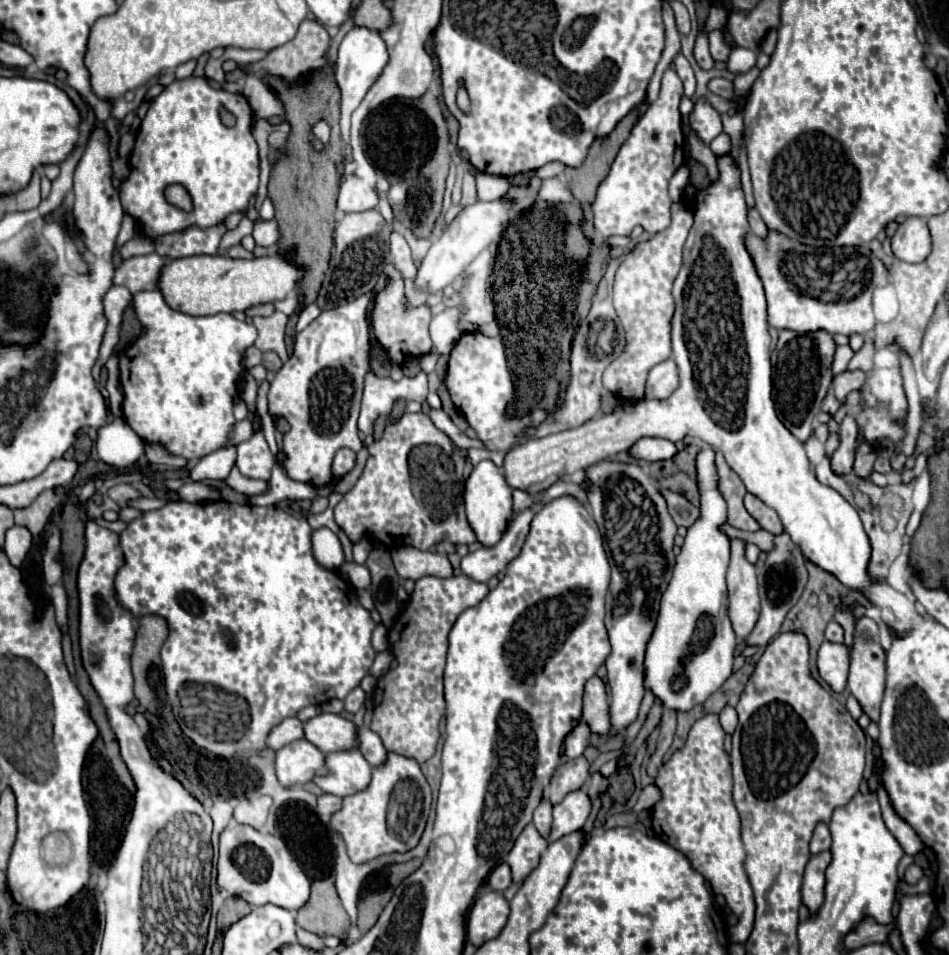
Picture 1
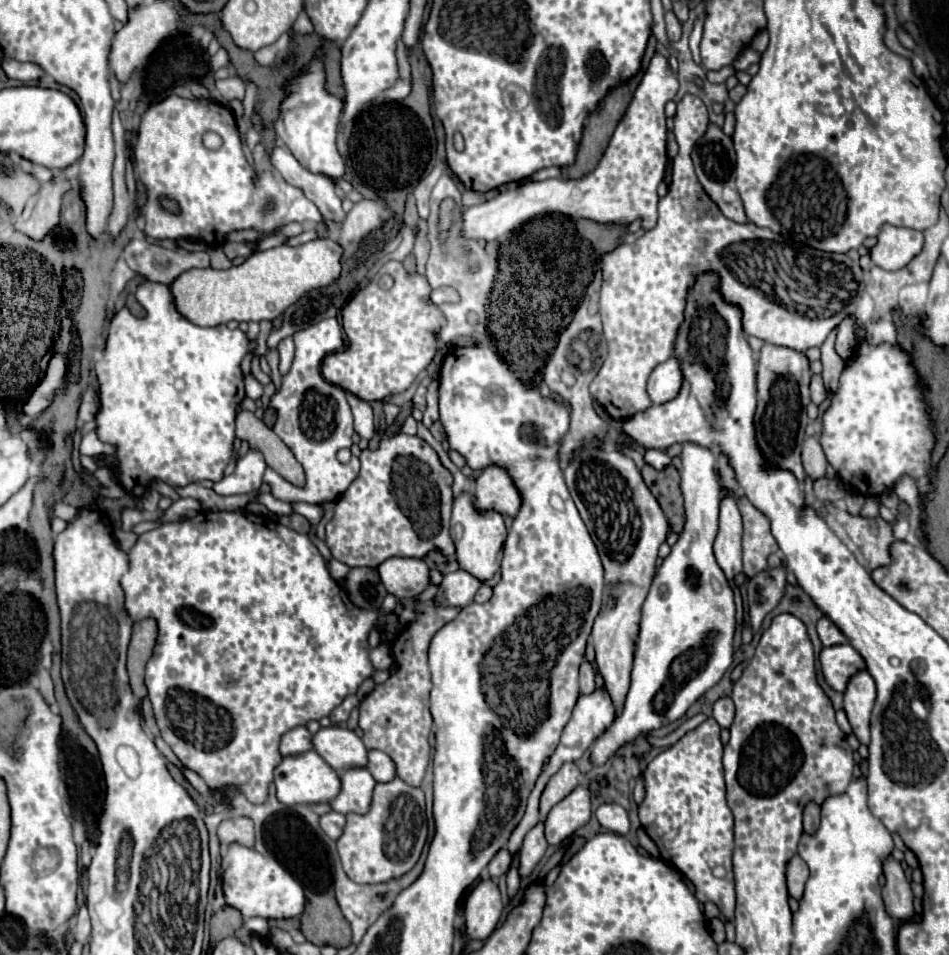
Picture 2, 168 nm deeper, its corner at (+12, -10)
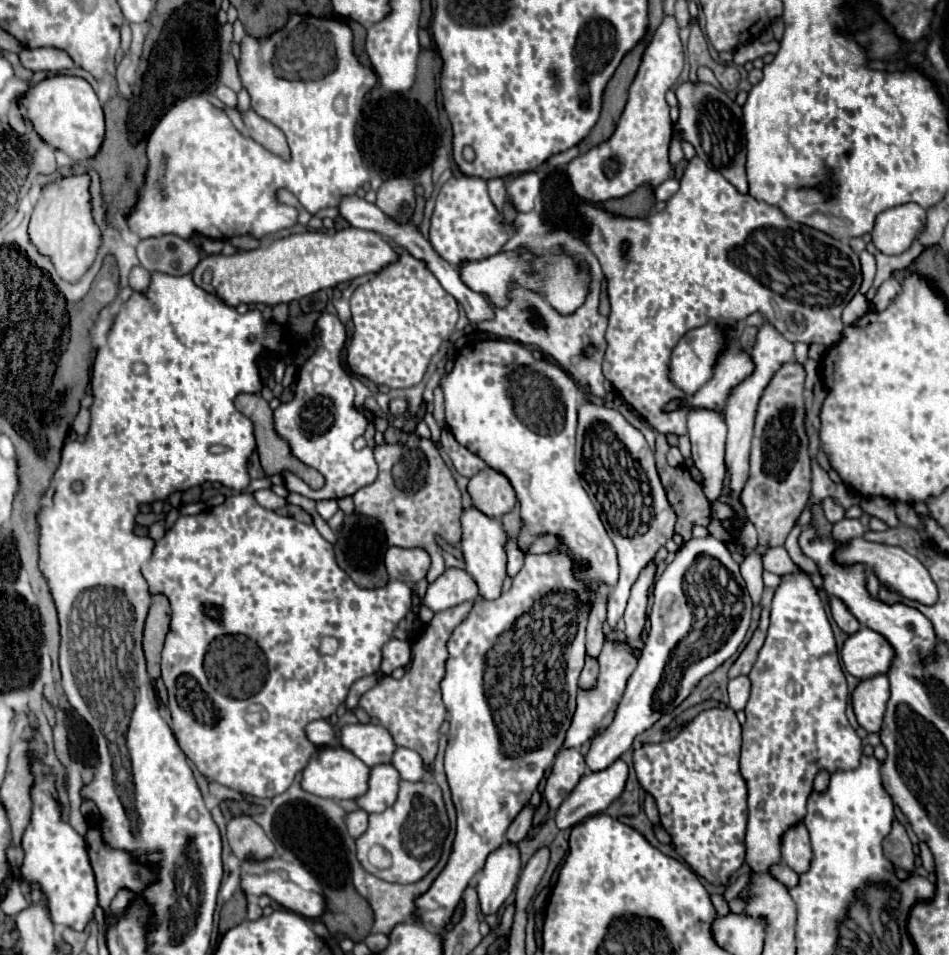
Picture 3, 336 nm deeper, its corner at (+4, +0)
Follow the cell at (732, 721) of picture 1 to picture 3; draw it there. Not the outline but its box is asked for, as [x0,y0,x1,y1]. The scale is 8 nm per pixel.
[729,676,751,712]

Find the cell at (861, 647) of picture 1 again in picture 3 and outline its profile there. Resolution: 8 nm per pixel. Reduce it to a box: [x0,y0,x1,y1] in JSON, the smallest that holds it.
[851,674,889,732]

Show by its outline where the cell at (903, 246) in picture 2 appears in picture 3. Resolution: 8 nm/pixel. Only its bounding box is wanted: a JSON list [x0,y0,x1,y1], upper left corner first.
[871,202,925,254]

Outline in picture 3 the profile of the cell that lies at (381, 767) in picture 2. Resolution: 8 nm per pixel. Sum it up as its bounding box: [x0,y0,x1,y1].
[393,748,425,782]

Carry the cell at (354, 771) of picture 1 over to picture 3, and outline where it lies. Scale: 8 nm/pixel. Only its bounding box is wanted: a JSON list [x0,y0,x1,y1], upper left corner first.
[357,764,401,814]

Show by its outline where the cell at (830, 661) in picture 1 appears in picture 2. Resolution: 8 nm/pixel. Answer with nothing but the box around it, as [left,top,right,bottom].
[819,644,865,692]

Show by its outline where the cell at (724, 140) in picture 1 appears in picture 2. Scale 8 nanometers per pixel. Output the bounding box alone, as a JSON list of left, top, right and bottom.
[691,124,747,224]

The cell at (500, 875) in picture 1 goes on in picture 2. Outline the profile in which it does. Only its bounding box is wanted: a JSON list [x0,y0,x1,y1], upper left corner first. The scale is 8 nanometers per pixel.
[487,848,511,880]

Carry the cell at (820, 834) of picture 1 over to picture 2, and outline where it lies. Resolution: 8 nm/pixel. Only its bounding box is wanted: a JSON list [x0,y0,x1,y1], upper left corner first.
[803,804,819,834]

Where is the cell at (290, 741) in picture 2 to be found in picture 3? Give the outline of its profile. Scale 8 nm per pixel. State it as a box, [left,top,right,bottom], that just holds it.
[307,720,335,746]

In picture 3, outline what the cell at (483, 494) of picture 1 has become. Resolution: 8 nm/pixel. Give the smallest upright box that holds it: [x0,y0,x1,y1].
[461,508,507,600]

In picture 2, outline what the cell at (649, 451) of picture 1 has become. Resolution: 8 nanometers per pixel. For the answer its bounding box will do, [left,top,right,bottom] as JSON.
[645,450,671,470]

